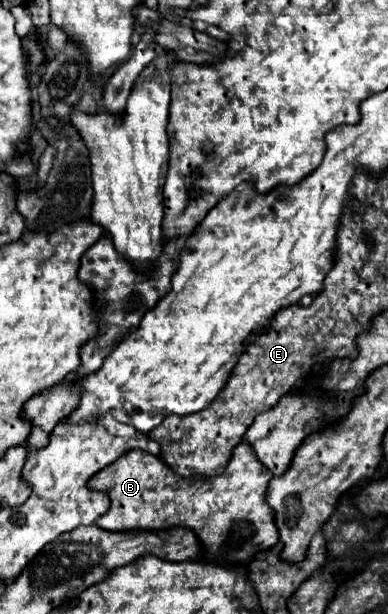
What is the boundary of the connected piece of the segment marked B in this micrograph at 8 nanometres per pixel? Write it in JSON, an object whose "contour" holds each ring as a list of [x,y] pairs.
{"contour":[[[240,443],[226,467],[226,471],[218,477],[180,477],[172,467],[168,467],[160,457],[146,453],[142,449],[132,449],[118,457],[114,463],[98,471],[88,487],[94,491],[102,491],[110,497],[110,509],[104,513],[96,525],[104,527],[106,531],[132,531],[132,529],[170,529],[170,527],[188,527],[194,529],[198,539],[204,545],[204,557],[202,561],[214,561],[218,565],[226,563],[244,563],[250,561],[258,551],[270,549],[280,541],[278,527],[274,523],[274,509],[266,503],[266,491],[268,483],[272,479],[272,473],[260,465],[260,459],[256,459],[250,443]]]}

